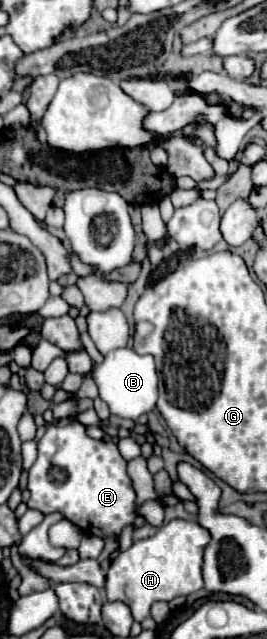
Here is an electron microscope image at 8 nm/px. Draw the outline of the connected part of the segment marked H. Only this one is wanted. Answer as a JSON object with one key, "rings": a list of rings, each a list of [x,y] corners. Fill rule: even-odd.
{"rings":[[[174,519],[168,525],[162,525],[156,535],[136,541],[130,549],[112,559],[104,585],[108,601],[124,601],[130,607],[132,617],[142,621],[150,615],[152,603],[172,601],[174,597],[190,595],[202,589],[204,581],[200,569],[208,541],[210,533],[196,521]]]}

